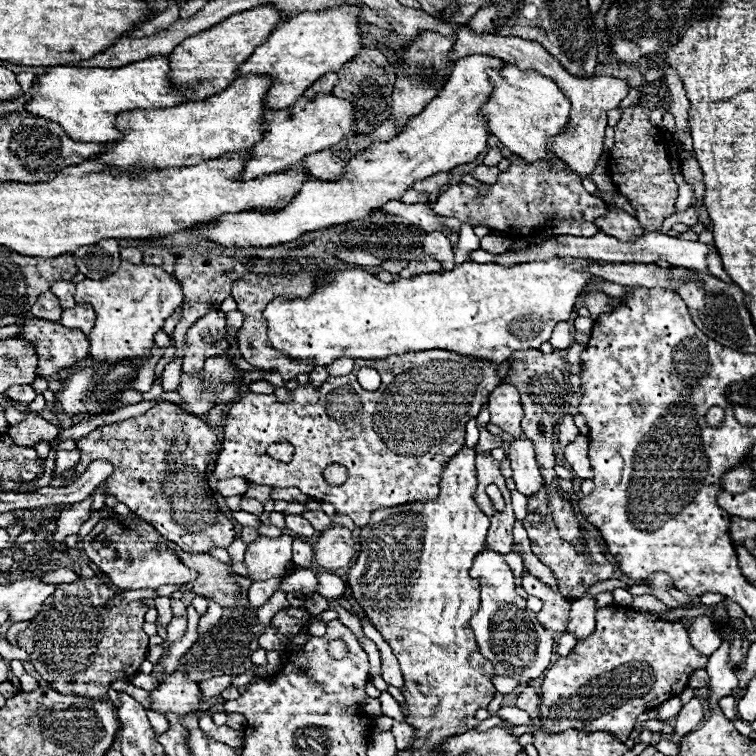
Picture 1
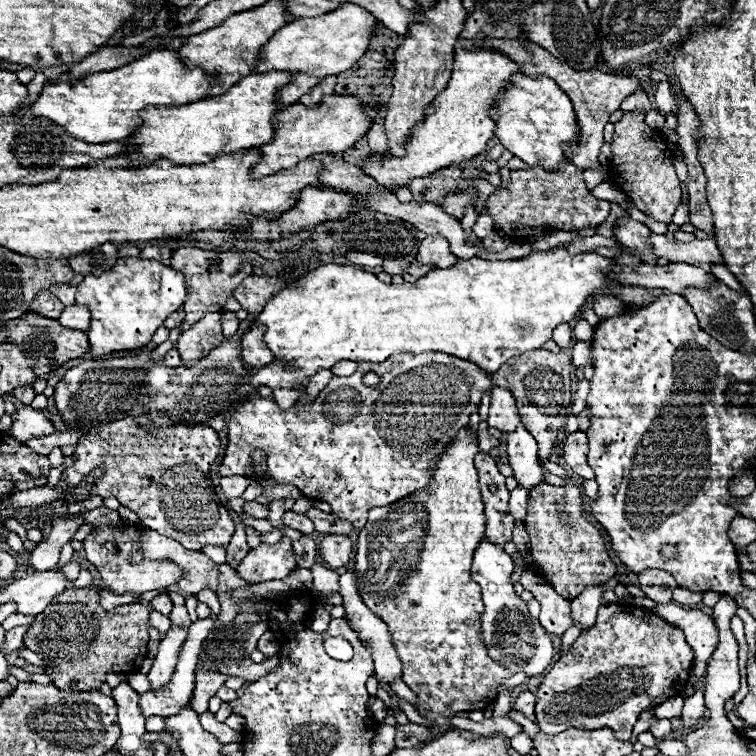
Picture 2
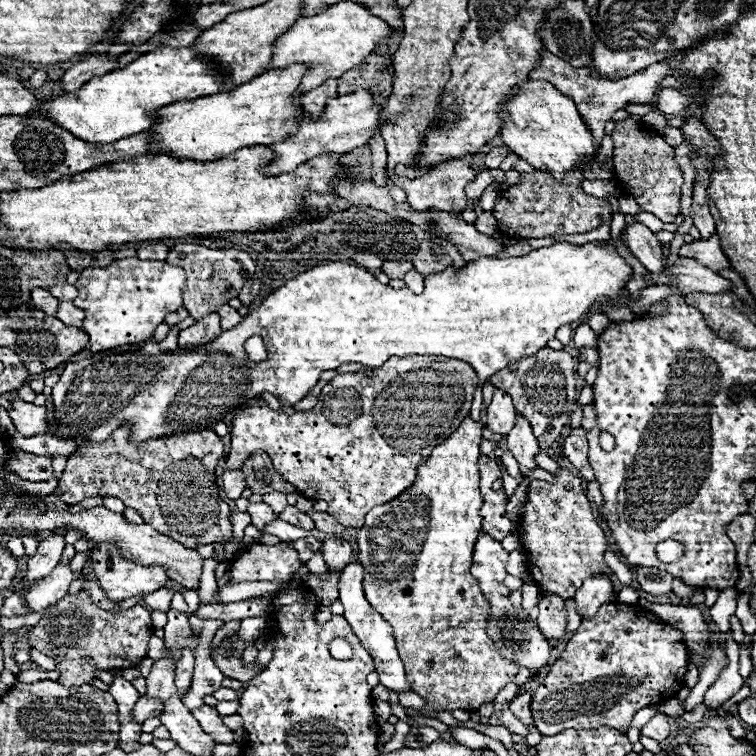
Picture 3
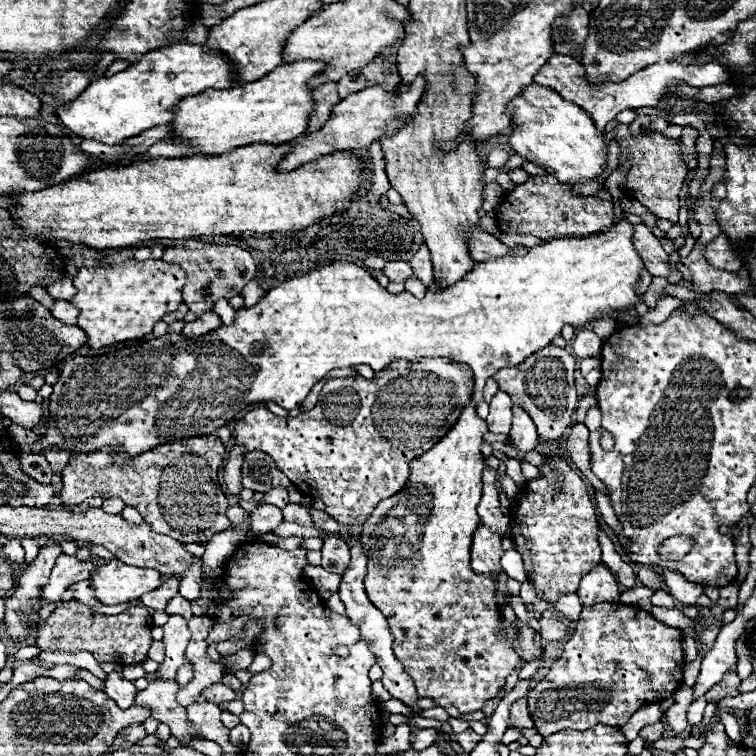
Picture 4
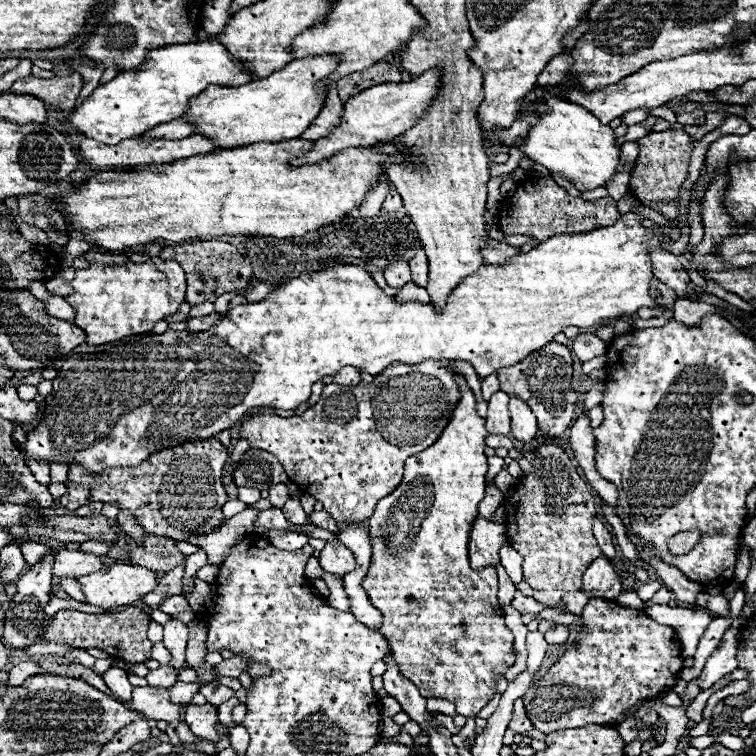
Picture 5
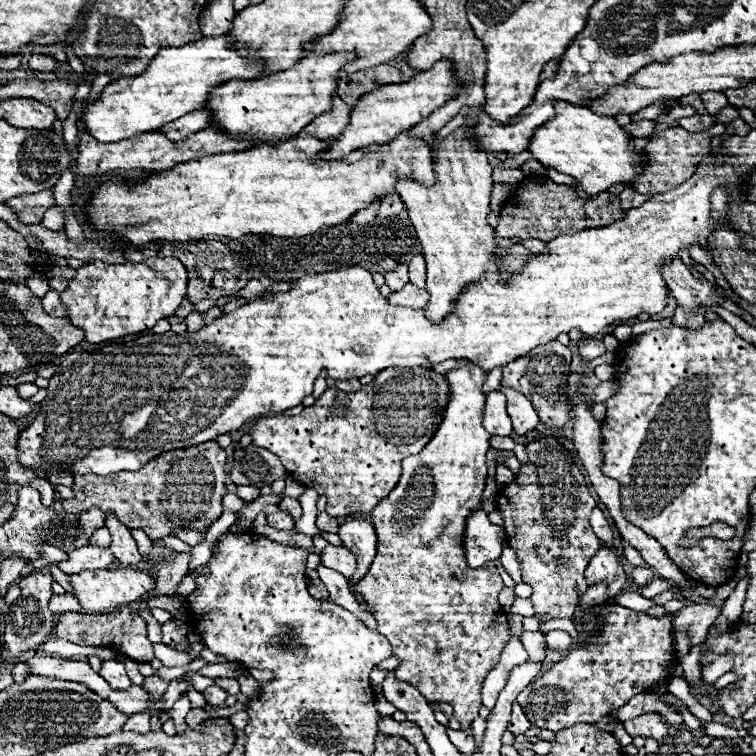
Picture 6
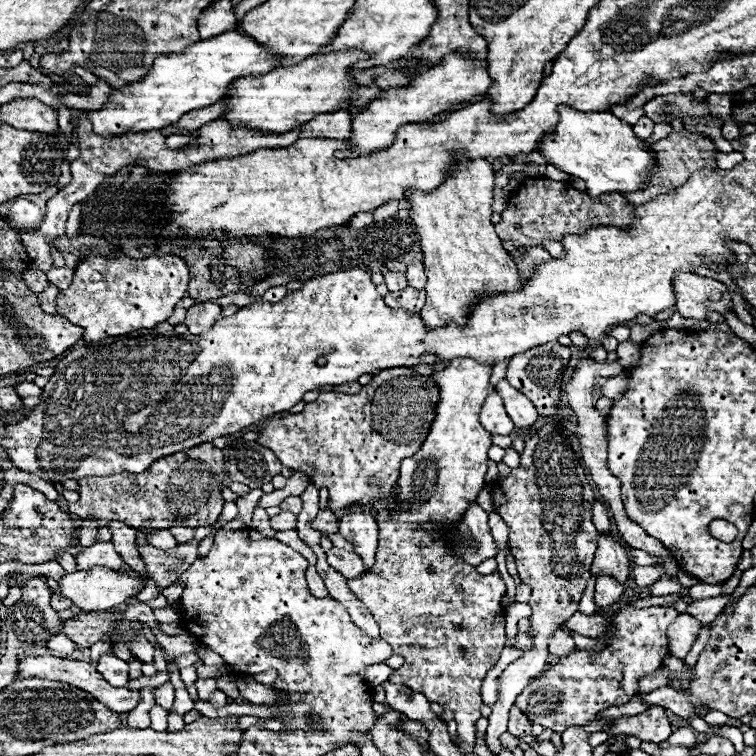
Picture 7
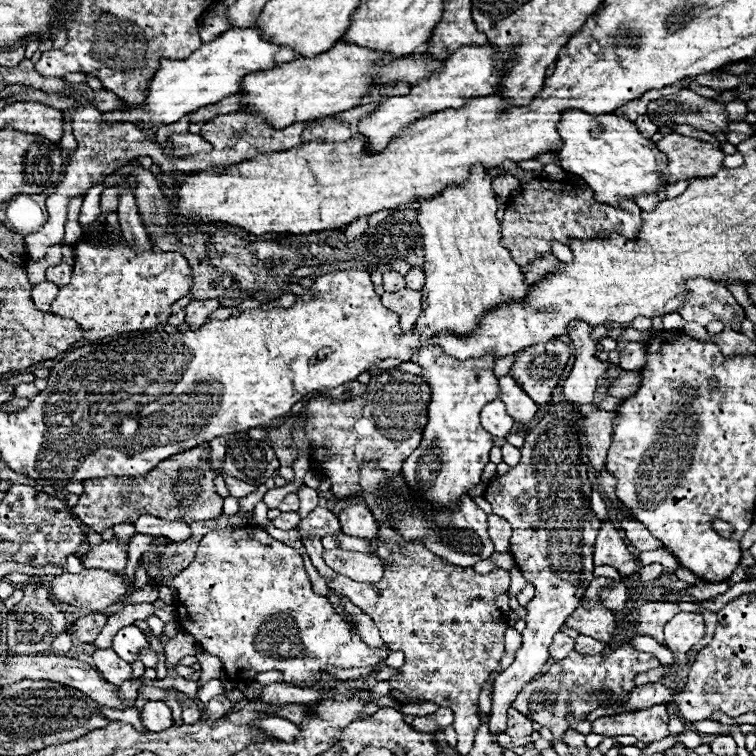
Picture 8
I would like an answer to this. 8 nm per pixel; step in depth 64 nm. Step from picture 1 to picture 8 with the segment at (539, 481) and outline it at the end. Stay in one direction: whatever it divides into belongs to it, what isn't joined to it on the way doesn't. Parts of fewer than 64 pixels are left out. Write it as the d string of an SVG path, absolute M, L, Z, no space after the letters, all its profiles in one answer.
M500 376L500 400L516 422L530 422L538 410L536 402L516 384L514 376Z

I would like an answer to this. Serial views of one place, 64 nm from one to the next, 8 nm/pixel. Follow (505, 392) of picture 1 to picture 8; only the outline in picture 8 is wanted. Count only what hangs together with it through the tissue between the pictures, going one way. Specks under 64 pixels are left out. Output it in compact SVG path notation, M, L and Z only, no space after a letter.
M498 398L492 400L492 402L488 402L488 404L482 408L480 418L482 418L484 430L490 432L492 436L500 436L500 438L508 436L510 430L512 430L512 426L514 426L512 416L508 416L508 412L506 412L506 408L504 408L504 402L498 400Z

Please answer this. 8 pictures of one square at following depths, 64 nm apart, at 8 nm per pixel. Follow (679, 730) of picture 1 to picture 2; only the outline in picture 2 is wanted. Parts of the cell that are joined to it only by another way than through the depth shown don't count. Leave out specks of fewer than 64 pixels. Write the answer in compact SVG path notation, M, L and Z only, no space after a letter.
M698 688L692 696L684 700L684 710L682 710L682 724L684 726L694 726L702 716L704 716L704 688Z

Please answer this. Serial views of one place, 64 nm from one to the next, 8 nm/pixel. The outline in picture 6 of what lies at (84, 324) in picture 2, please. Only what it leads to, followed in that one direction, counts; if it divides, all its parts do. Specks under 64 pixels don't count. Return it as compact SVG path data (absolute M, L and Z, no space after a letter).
M56 290L46 292L46 296L42 298L42 306L50 316L58 316L58 318L66 316L66 308L60 304L60 296L58 296Z

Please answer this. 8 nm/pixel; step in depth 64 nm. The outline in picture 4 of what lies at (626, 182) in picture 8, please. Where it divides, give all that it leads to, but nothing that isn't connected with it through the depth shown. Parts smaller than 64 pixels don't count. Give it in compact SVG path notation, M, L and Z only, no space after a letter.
M530 84L520 96L514 98L508 144L516 154L546 168L548 174L564 184L602 180L608 168L608 148L604 144L604 132L598 132L594 120L580 106L564 100L558 92L540 84Z

